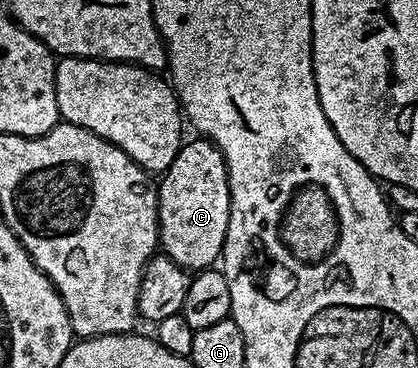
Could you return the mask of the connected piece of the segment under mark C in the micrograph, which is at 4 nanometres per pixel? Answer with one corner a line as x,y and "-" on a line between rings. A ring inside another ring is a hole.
203,138
189,139
180,145
180,152
170,162
168,169
158,180
158,222
160,223
160,243
163,255
168,256
183,268
208,270
221,259
226,242
226,226
230,222
230,186
226,162
220,151

